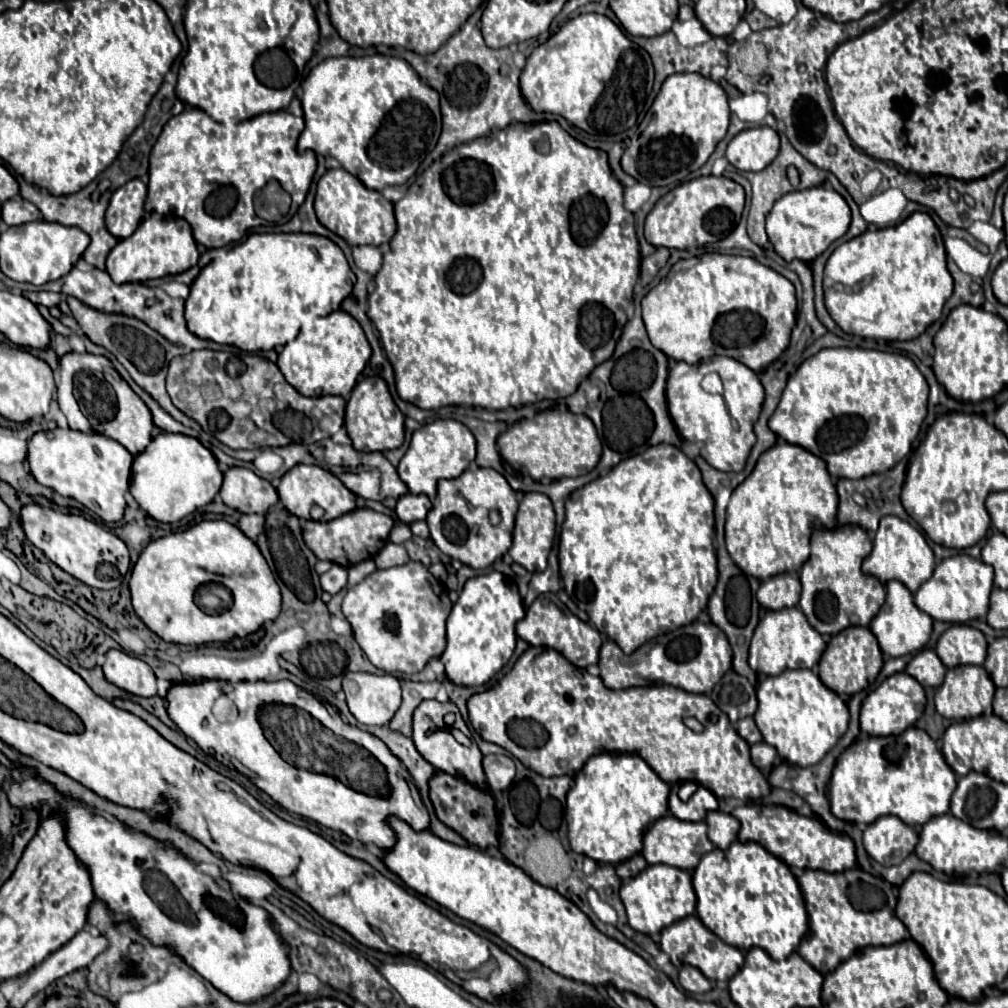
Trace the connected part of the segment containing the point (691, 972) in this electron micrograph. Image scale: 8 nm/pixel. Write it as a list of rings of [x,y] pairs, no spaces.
[[[681,966],[679,968],[679,984],[687,990],[687,992],[709,992],[711,984],[709,980],[695,968],[695,966]]]

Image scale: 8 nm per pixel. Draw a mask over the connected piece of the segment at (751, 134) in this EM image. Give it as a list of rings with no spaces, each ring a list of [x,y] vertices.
[[[767,126],[739,132],[727,146],[725,158],[741,172],[759,172],[767,168],[779,152],[779,136]]]

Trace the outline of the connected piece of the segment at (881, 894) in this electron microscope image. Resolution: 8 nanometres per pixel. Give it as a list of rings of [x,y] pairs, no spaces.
[[[805,870],[799,876],[799,886],[805,896],[811,928],[811,932],[803,938],[799,946],[799,954],[807,958],[807,962],[811,962],[811,966],[815,966],[815,970],[819,970],[823,976],[835,970],[839,962],[845,962],[851,954],[855,954],[857,948],[891,946],[895,942],[905,940],[907,936],[907,928],[895,916],[897,888],[883,878],[871,876],[863,870],[845,870],[839,874],[829,874],[823,870]]]

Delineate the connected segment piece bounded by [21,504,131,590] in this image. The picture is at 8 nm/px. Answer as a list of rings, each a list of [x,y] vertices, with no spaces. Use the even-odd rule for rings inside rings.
[[[29,504],[29,506],[23,506],[23,510],[21,510],[21,522],[23,522],[23,530],[25,530],[27,538],[31,540],[31,544],[35,544],[39,550],[43,550],[43,554],[51,562],[55,562],[59,568],[63,568],[67,574],[71,574],[73,578],[81,580],[83,584],[87,584],[91,588],[101,588],[101,590],[119,588],[121,580],[129,572],[131,558],[129,558],[129,550],[127,550],[125,542],[119,540],[109,530],[97,526],[95,522],[85,520],[81,515]],[[101,564],[113,564],[119,570],[119,574],[97,574],[97,568]]]

